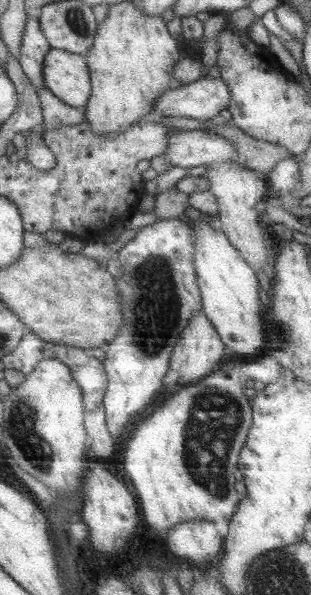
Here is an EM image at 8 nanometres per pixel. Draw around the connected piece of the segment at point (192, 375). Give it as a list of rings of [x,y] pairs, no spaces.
[[[203,311],[195,313],[193,319],[190,320],[188,327],[182,332],[181,339],[174,348],[172,357],[172,368],[178,371],[180,375],[177,381],[178,385],[188,385],[196,383],[203,377],[209,376],[220,367],[220,359],[224,355],[224,344],[220,334],[217,332],[213,322],[206,317]]]

